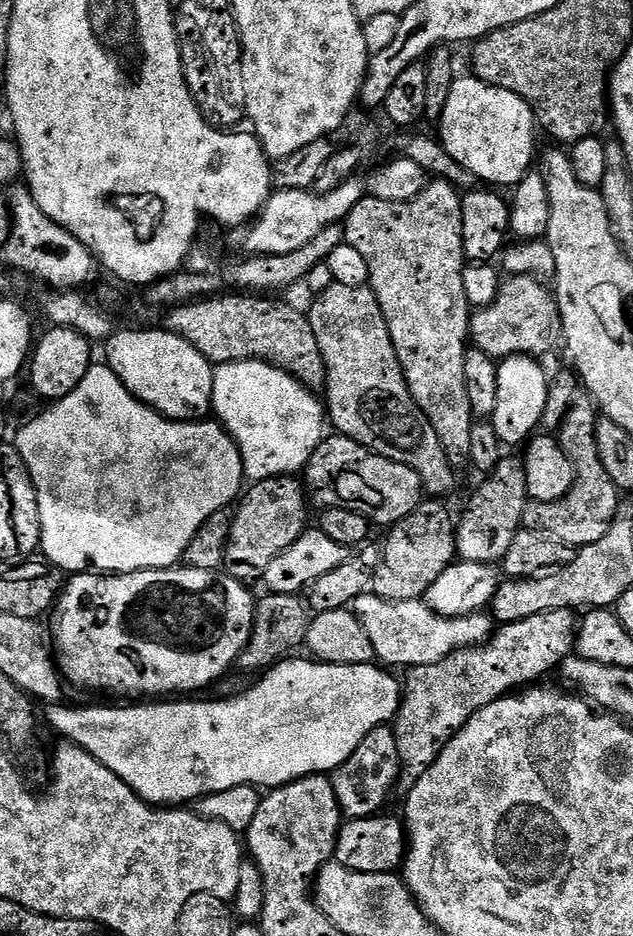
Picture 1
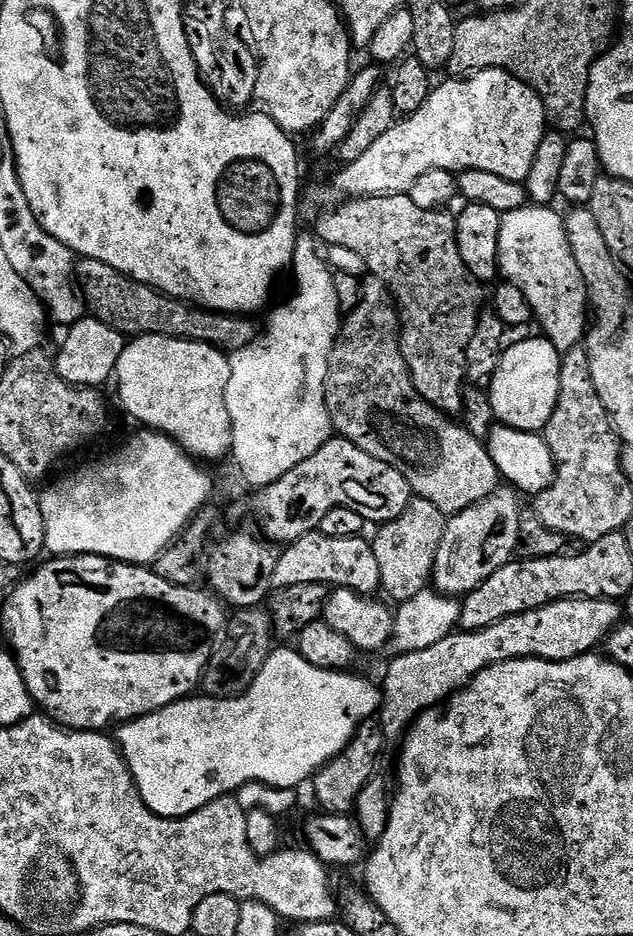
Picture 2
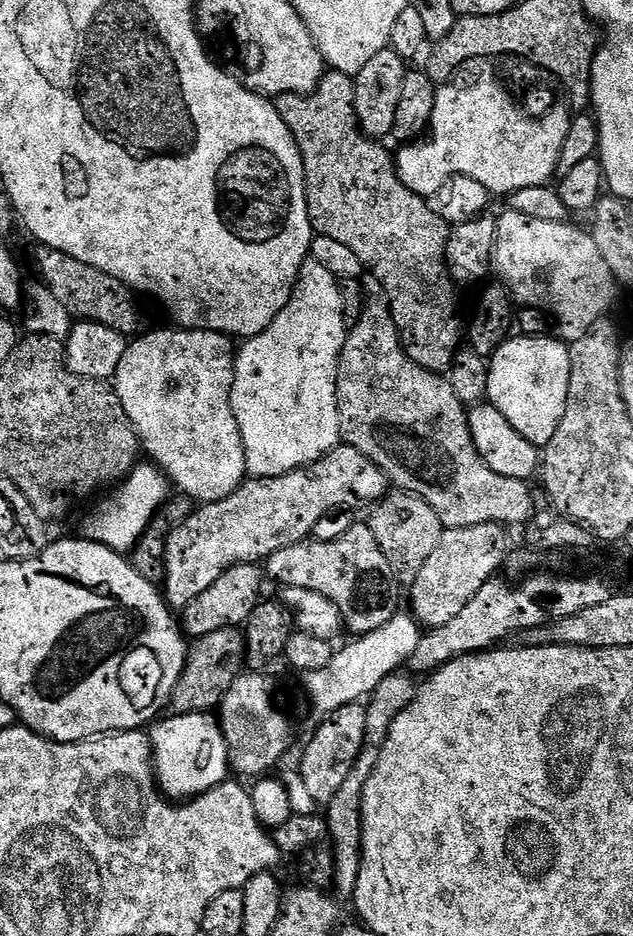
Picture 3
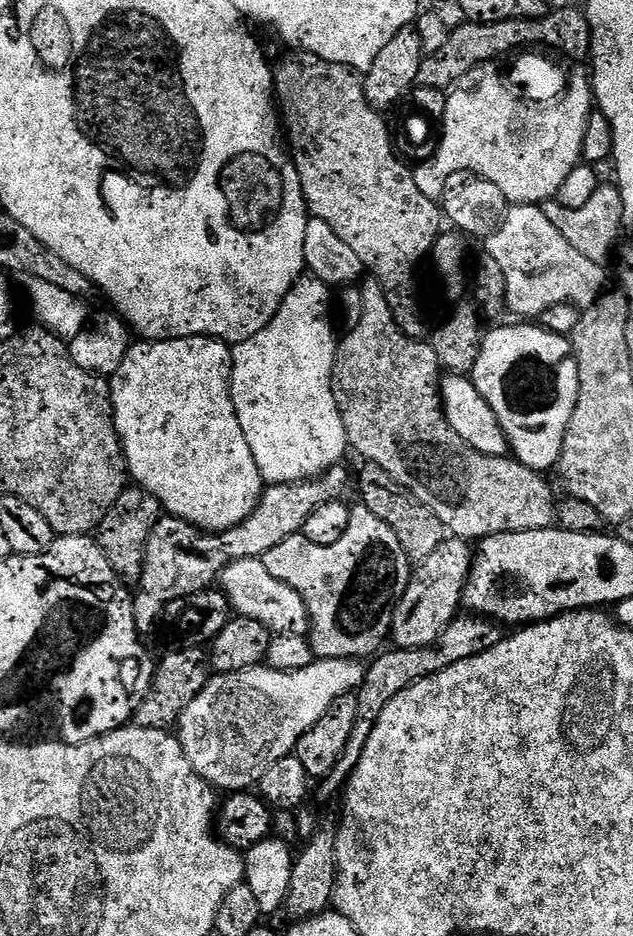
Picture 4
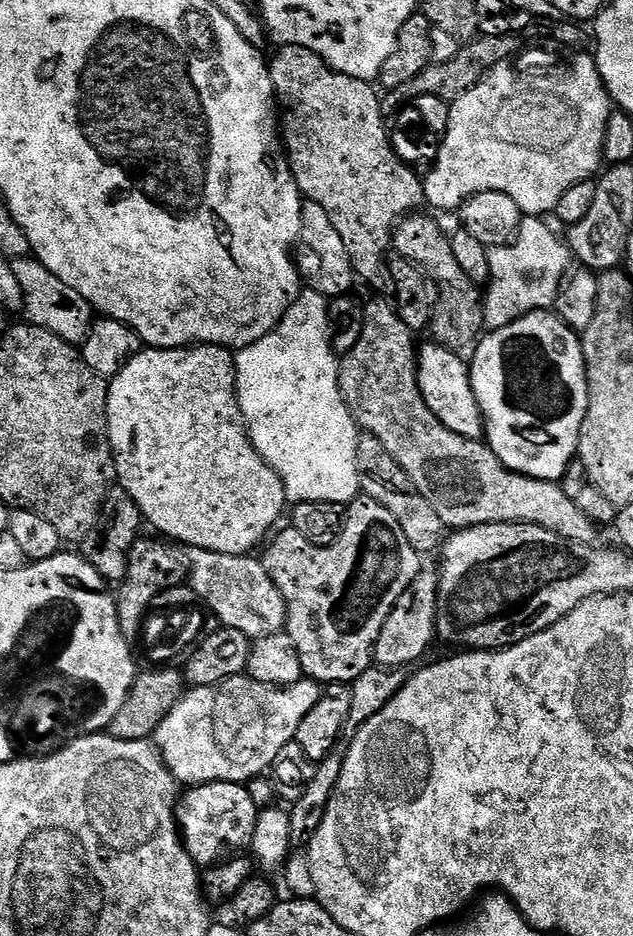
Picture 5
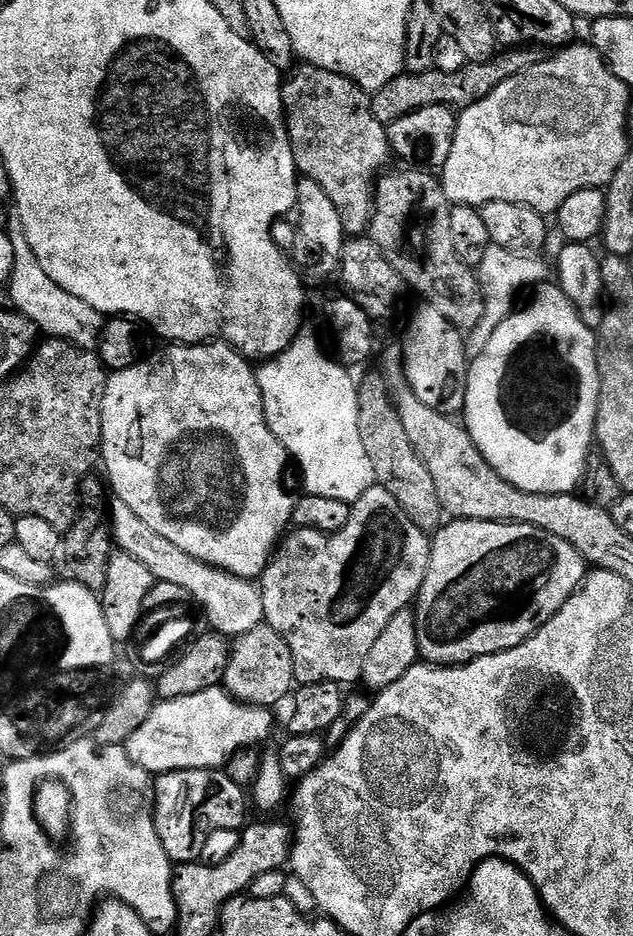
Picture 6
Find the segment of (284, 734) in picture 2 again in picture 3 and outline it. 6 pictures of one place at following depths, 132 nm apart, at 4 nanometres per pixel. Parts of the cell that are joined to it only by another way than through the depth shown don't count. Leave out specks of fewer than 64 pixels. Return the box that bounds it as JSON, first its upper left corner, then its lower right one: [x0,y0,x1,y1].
[150,712,229,801]

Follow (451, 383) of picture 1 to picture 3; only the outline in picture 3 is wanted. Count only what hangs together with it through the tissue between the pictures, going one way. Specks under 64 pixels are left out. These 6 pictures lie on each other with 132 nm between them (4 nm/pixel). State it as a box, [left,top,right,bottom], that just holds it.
[274,70,466,374]

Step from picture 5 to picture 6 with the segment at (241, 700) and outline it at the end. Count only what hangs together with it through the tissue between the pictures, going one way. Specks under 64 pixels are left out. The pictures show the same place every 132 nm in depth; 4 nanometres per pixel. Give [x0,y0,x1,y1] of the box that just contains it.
[126,687,274,774]

